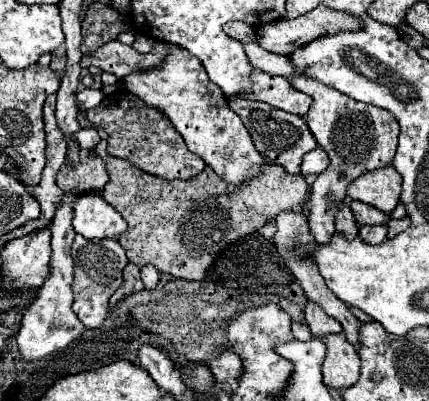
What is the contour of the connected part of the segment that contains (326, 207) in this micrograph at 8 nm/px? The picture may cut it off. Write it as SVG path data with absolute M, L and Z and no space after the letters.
M236 21L236 23L226 23L224 25L224 33L230 37L240 39L246 45L246 53L250 57L250 61L272 75L282 75L292 79L294 89L310 95L314 99L306 123L312 131L312 135L316 137L318 145L328 153L330 157L330 167L318 175L318 179L312 185L312 193L310 193L310 217L308 217L308 225L310 231L314 235L314 239L320 245L328 245L332 235L334 235L334 221L336 221L336 211L340 207L340 203L344 203L346 197L346 189L348 185L360 177L366 171L376 171L380 167L386 167L392 163L396 147L398 147L398 121L394 119L392 113L378 109L374 105L366 105L362 101L354 101L352 97L330 89L322 83L316 83L314 79L308 79L304 75L298 75L296 71L292 71L292 65L286 57L282 55L274 55L270 51L264 51L256 41L254 41L254 33L252 29L248 29L244 23Z

